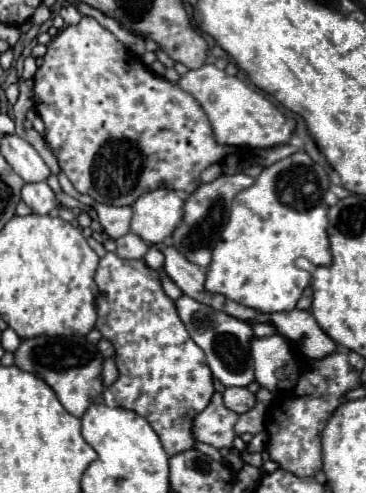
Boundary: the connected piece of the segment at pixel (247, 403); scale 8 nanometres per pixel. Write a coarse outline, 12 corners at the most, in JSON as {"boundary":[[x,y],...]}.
{"boundary":[[227,387],[225,407],[245,413],[255,405],[255,395],[247,387]]}

